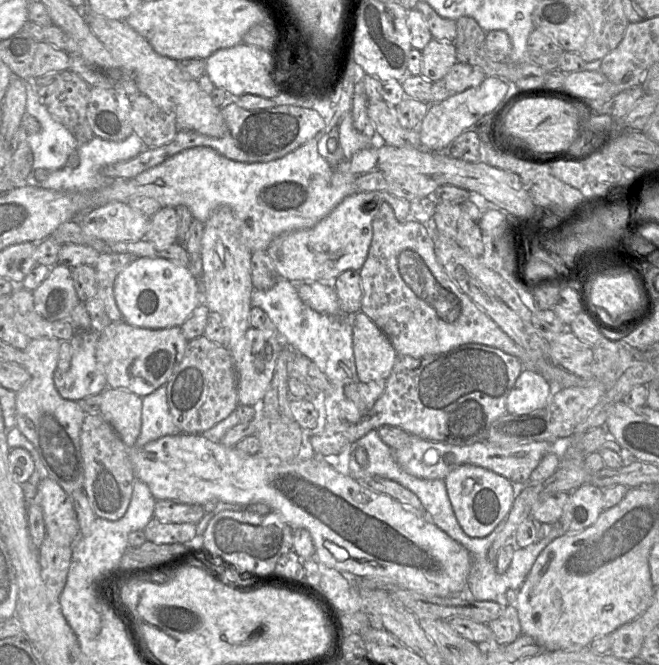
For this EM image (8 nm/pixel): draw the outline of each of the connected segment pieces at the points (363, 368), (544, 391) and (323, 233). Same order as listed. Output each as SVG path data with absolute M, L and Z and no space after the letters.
M363 312L350 316L353 352L361 382L387 380L398 353L385 333Z
M524 368L507 397L506 412L530 414L544 408L550 398L551 384L536 370Z
M386 191L357 193L346 197L314 227L284 233L267 248L280 279L294 284L336 279L347 270L360 271L372 241L372 222L382 203L392 208L396 219L405 222L410 218L410 202Z

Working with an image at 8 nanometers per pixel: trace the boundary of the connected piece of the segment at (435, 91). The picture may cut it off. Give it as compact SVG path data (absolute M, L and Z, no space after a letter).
M455 63L440 80L433 82L431 104L438 103L457 93L480 85L487 76L477 66L467 63Z

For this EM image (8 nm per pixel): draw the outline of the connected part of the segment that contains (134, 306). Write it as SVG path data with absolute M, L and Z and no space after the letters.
M134 258L117 275L114 296L123 320L143 328L180 327L202 303L200 284L190 268L166 258Z

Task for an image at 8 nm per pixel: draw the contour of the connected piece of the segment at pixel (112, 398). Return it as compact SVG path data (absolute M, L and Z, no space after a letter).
M123 387L102 391L100 414L112 425L127 447L133 447L141 430L142 397Z

